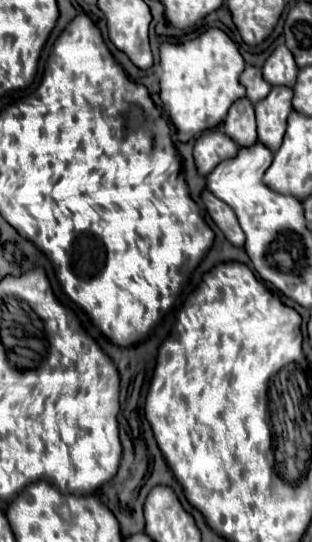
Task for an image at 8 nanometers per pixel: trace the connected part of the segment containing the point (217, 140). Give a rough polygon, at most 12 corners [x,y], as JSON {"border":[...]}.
{"border":[[220,130],[204,132],[194,144],[202,176],[236,154],[236,142]]}

